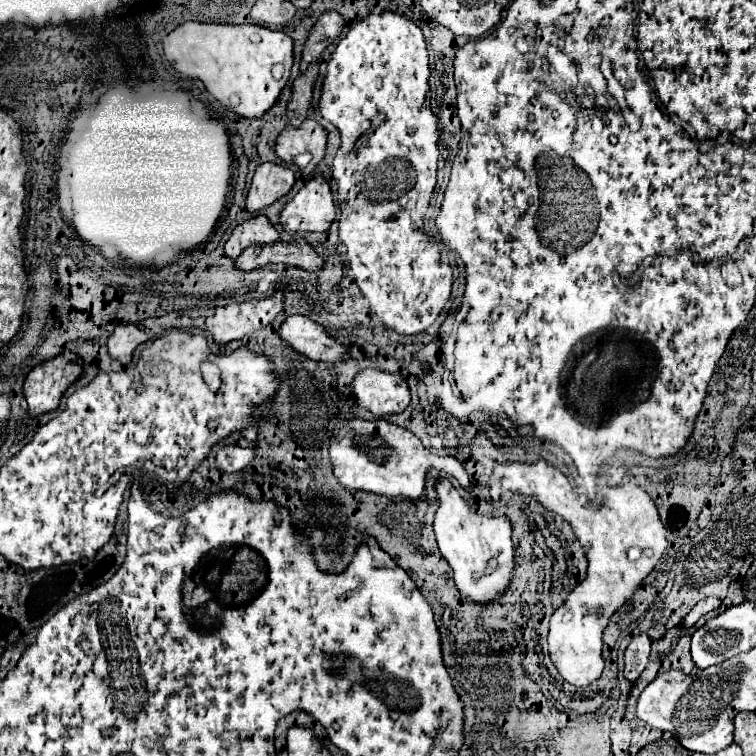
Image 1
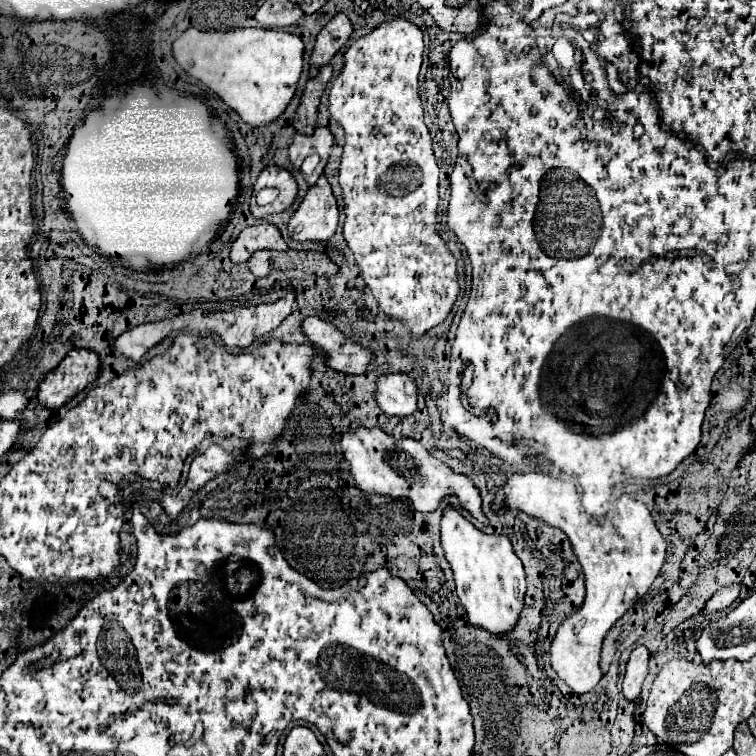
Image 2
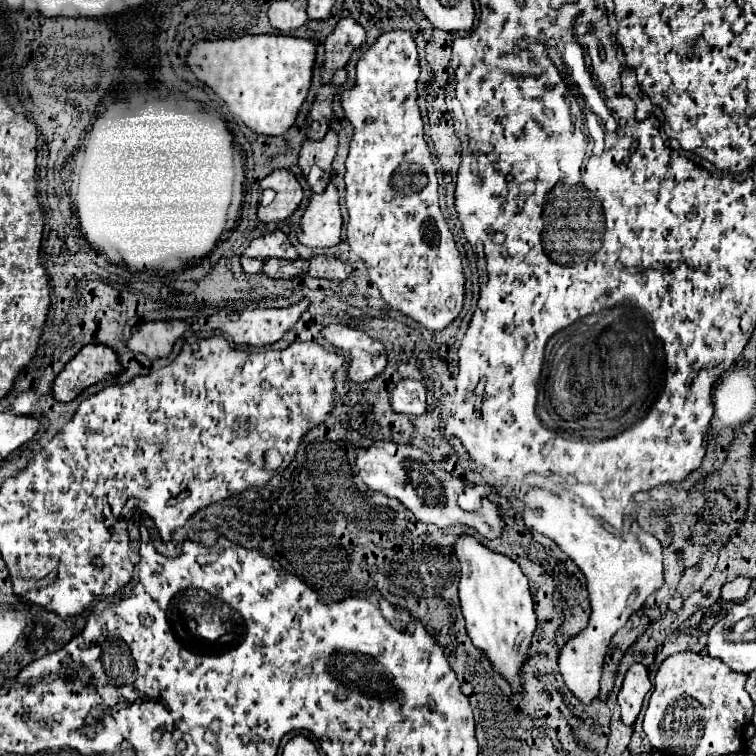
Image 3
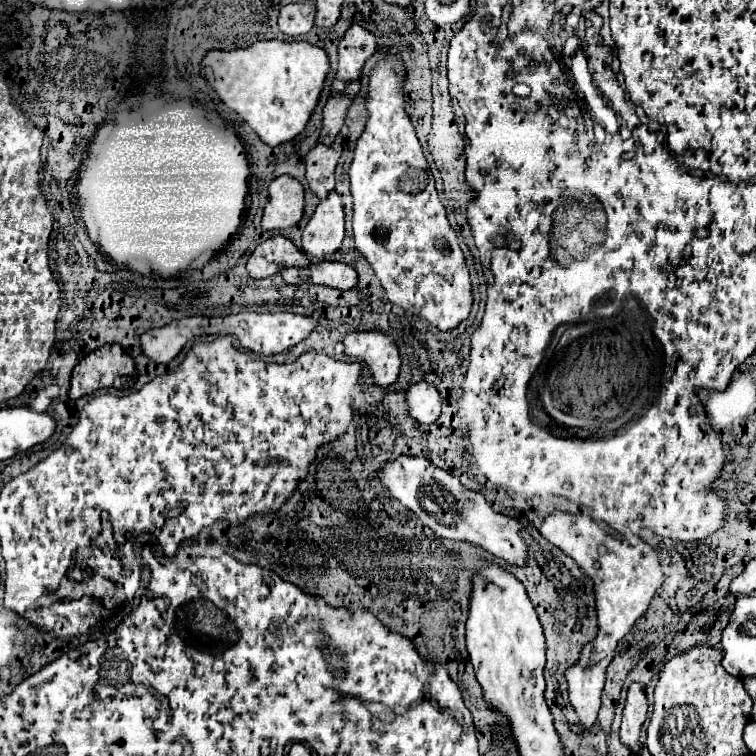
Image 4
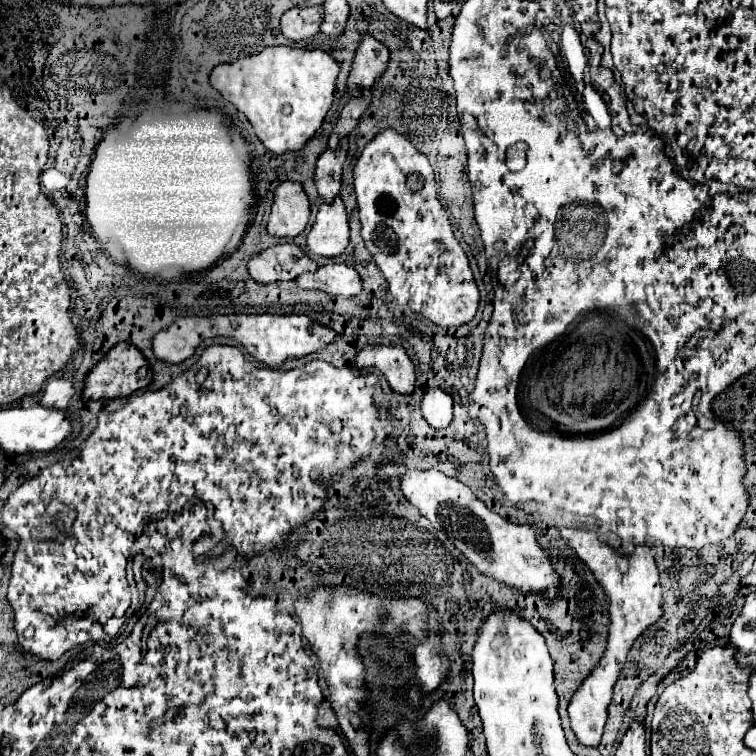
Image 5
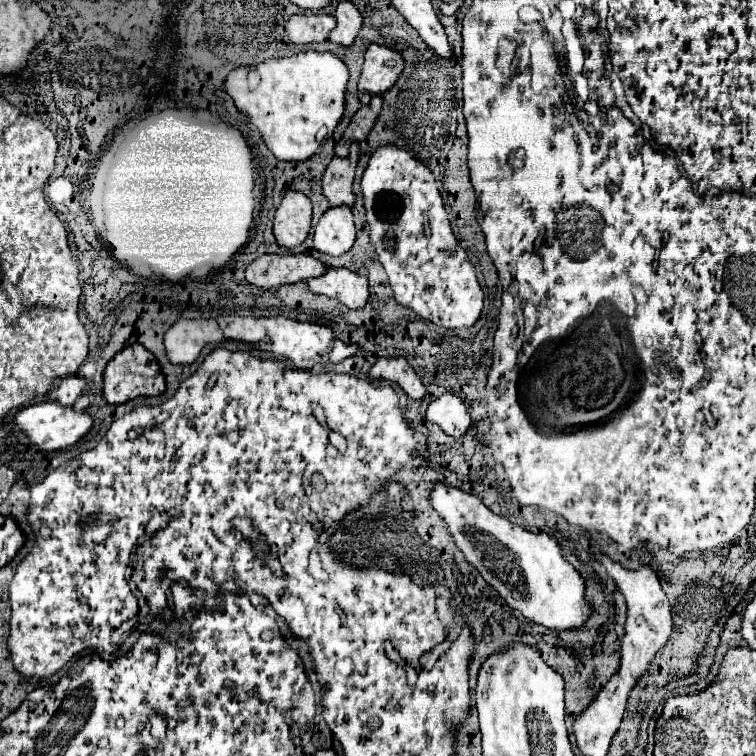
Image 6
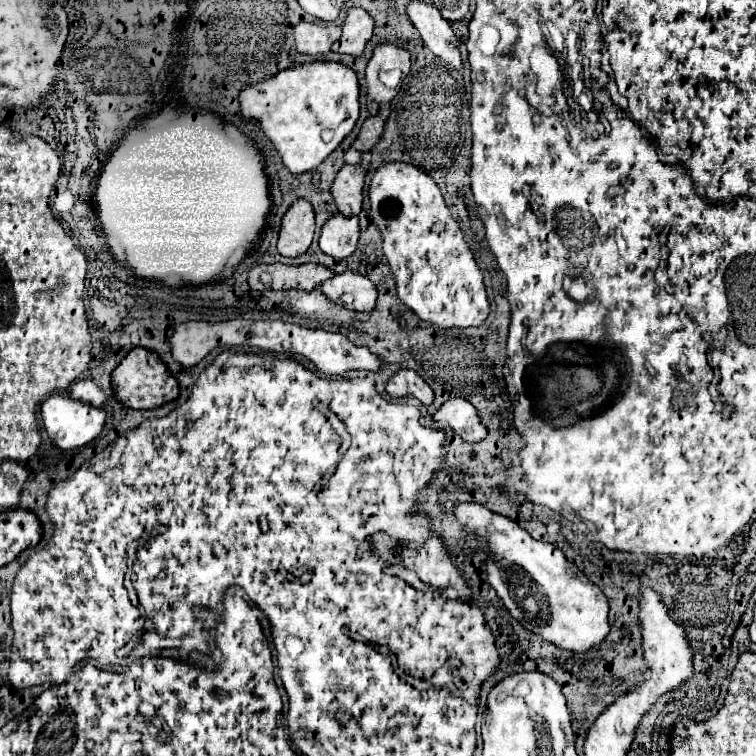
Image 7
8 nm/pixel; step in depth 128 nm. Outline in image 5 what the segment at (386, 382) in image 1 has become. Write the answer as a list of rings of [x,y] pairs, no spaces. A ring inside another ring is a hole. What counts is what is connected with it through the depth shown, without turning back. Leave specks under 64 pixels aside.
[[[430,388],[422,398],[422,416],[436,430],[448,428],[452,422],[452,404],[454,400],[448,392],[442,388]]]

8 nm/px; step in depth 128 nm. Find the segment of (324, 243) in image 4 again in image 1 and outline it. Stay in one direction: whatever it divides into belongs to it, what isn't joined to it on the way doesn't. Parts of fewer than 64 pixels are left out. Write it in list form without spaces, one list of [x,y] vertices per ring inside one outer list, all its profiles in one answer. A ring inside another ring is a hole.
[[[316,174],[284,206],[280,224],[286,232],[326,232],[334,222],[336,208],[328,182]]]

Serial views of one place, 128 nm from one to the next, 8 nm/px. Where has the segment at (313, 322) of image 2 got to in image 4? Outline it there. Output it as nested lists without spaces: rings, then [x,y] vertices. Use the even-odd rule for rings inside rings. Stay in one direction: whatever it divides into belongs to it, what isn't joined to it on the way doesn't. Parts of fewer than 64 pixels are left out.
[[[352,332],[344,338],[346,354],[366,362],[374,382],[382,388],[392,386],[400,374],[400,352],[396,342],[382,332]]]

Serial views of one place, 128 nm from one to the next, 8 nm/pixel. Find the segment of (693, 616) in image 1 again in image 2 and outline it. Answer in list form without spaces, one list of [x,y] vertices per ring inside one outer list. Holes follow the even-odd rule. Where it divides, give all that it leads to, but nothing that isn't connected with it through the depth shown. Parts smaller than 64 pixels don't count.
[[[730,584],[726,588],[720,588],[704,606],[702,614],[712,614],[712,612],[718,612],[718,610],[724,610],[728,608],[740,594],[740,584]]]

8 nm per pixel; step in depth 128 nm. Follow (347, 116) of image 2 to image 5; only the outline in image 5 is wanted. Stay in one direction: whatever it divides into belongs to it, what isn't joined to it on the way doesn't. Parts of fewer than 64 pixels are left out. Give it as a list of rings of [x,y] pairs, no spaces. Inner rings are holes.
[[[388,128],[388,132],[380,132],[358,158],[354,168],[354,190],[360,206],[362,238],[366,242],[366,248],[374,256],[378,268],[386,276],[390,294],[400,304],[406,304],[416,314],[442,328],[462,326],[470,322],[478,310],[480,292],[476,288],[468,258],[458,240],[454,238],[448,214],[438,200],[436,178],[428,158],[420,154],[410,140]]]

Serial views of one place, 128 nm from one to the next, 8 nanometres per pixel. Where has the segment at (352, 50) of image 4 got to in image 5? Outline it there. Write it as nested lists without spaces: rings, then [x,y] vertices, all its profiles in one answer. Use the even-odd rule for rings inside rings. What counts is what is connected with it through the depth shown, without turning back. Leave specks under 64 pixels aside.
[[[362,36],[352,64],[352,72],[348,76],[348,88],[372,88],[374,82],[388,68],[388,60],[390,52],[382,42],[374,40],[372,36]]]

